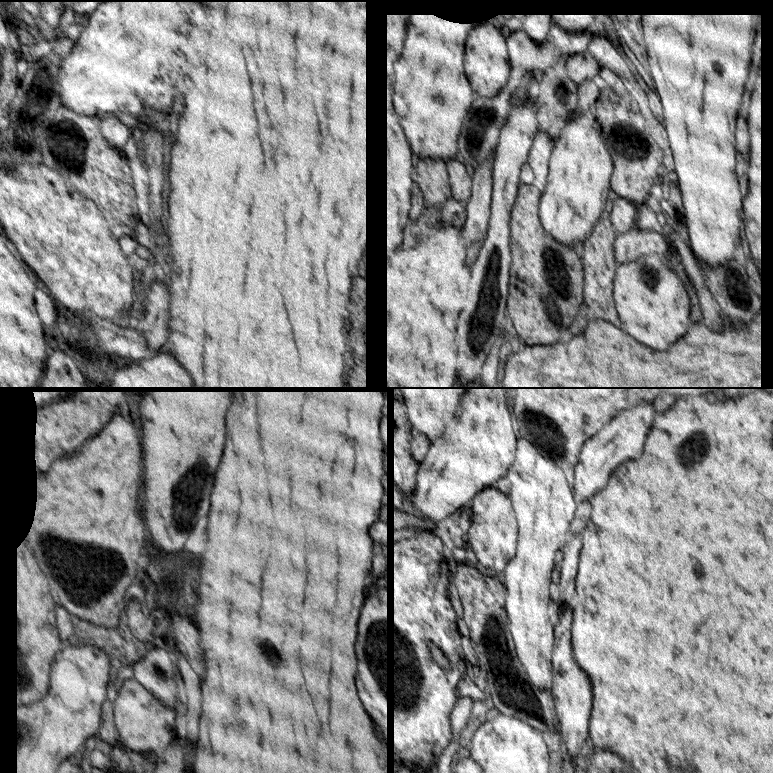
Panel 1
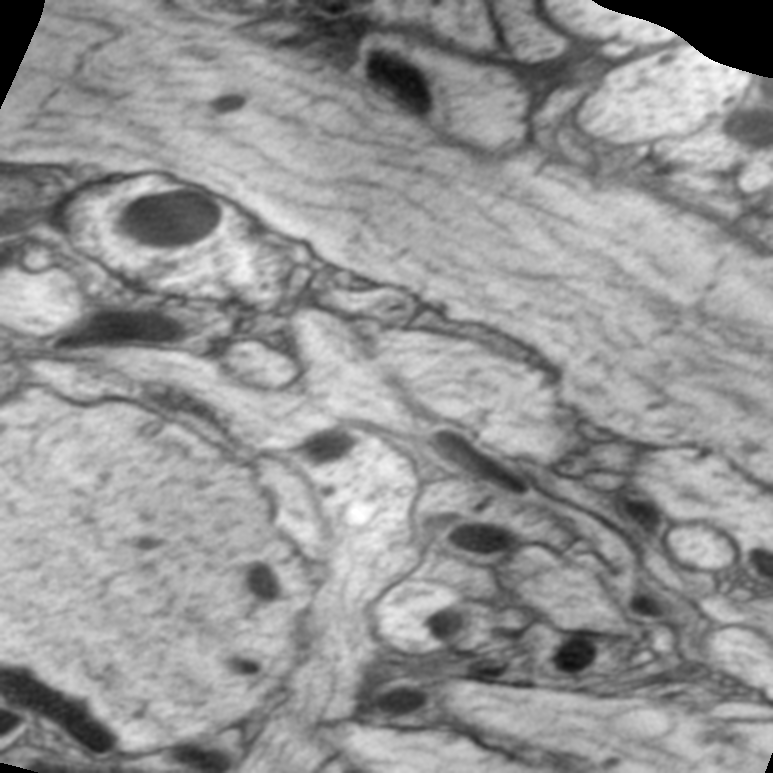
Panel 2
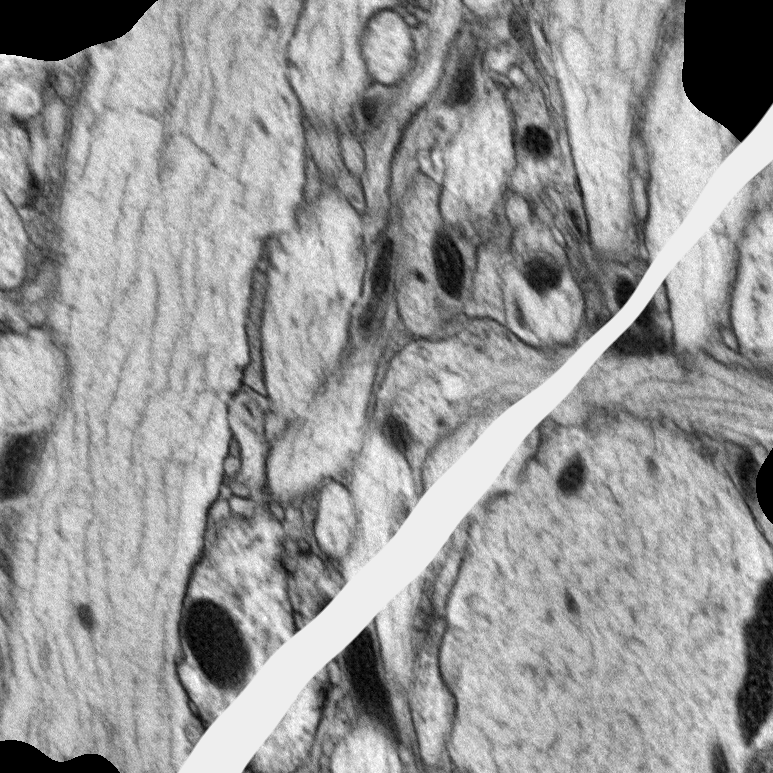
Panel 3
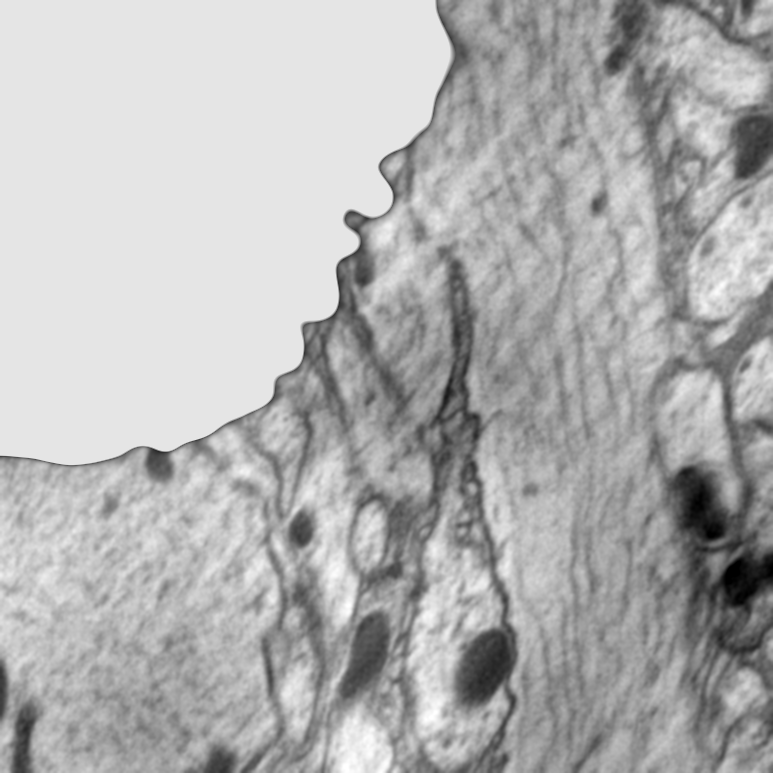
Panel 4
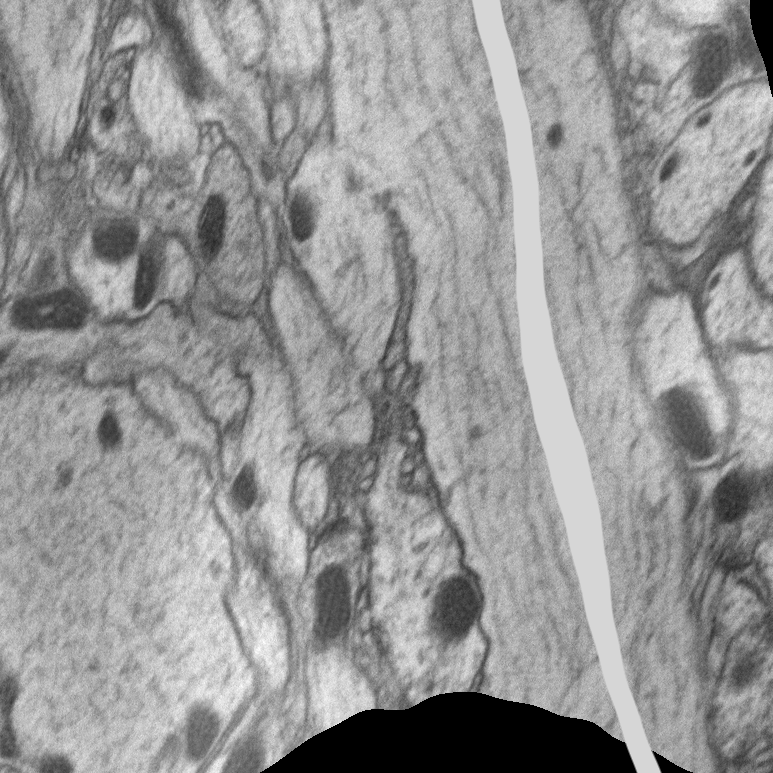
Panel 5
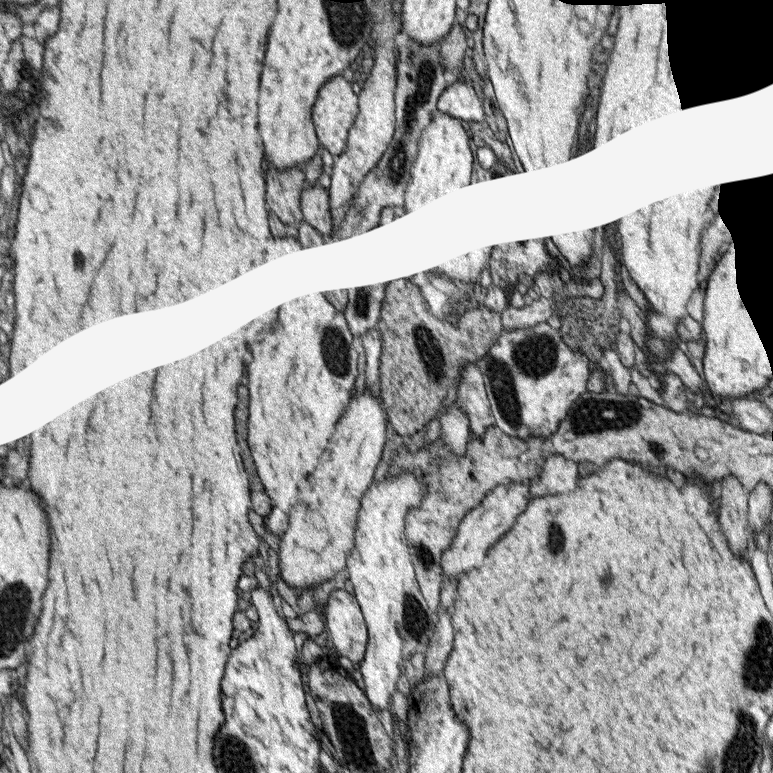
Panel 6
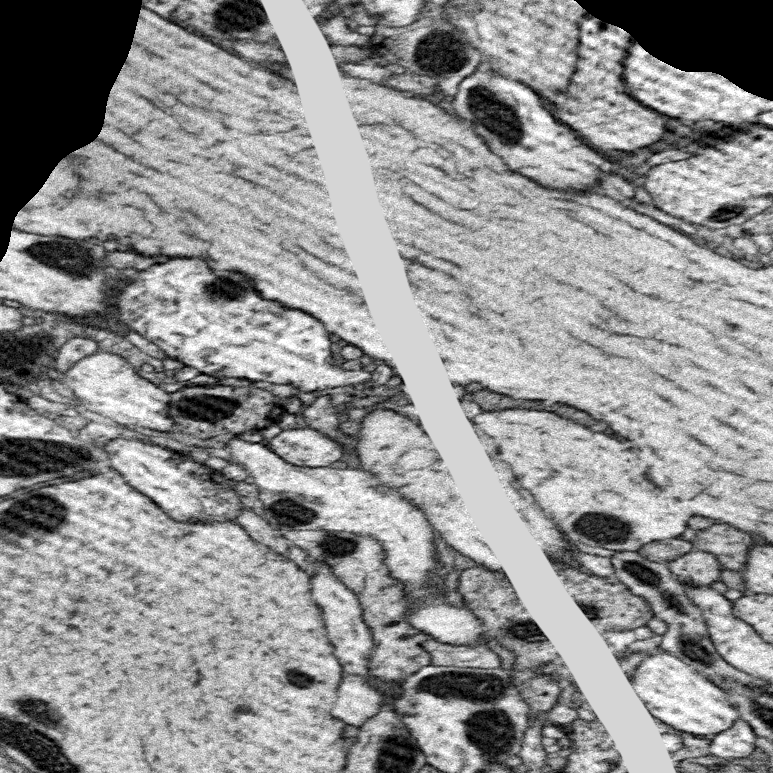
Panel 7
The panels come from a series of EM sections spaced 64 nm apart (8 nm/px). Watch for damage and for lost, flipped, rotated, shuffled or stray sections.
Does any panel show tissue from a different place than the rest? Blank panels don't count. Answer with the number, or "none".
none

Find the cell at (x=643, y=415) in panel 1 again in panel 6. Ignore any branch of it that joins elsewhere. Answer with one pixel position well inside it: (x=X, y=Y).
(x=498, y=512)

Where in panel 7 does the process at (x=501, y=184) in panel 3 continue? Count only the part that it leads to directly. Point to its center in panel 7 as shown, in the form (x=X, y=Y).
(x=672, y=692)

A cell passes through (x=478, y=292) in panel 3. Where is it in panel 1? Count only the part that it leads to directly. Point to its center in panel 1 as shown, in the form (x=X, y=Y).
(x=599, y=249)

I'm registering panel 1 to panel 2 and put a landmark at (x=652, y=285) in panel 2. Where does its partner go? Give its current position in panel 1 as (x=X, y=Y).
(x=247, y=185)

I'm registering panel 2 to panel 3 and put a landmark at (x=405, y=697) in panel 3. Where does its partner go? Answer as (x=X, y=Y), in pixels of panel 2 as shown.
(x=107, y=359)

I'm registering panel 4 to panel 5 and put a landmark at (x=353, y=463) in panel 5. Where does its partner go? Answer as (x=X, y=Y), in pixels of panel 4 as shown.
(x=415, y=508)

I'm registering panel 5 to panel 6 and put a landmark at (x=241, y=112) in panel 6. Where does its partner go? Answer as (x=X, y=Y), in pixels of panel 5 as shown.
(x=343, y=11)

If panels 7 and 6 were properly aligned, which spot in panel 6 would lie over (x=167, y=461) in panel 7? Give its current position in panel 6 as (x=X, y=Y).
(x=416, y=754)

